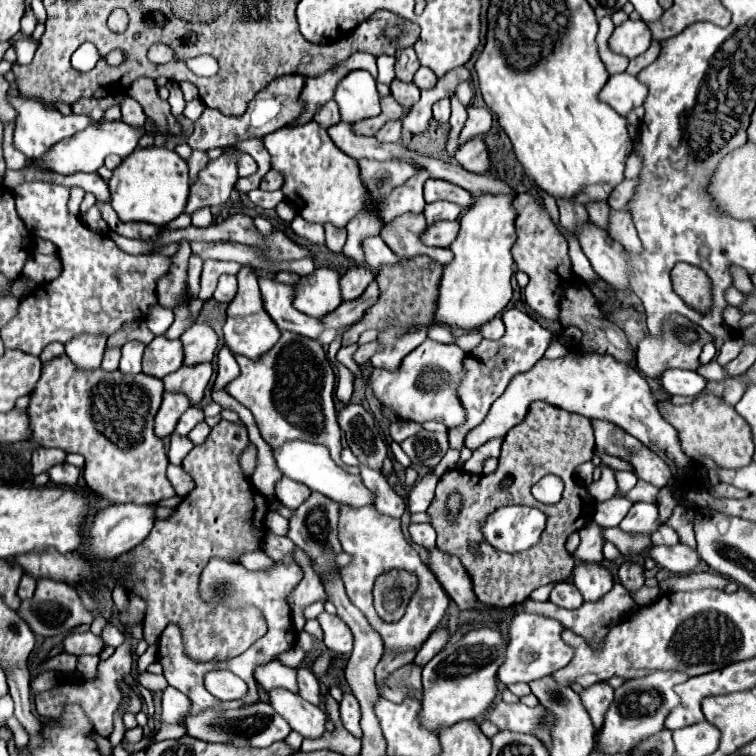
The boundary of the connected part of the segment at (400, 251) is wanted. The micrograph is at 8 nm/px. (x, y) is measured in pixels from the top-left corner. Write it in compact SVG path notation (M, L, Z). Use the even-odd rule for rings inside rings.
M424 214L420 216L400 216L392 228L382 228L380 236L386 240L390 250L398 258L414 258L414 256L430 256L432 260L448 266L454 254L448 248L435 248L422 244L422 234L426 230Z

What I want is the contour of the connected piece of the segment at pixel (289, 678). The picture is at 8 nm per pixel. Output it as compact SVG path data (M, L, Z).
M278 660L262 664L254 670L254 678L260 684L260 688L270 694L276 688L286 688L290 692L298 692L296 686L296 670L280 664Z

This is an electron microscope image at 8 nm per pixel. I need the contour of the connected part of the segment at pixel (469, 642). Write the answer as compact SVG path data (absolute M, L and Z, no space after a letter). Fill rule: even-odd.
M480 628L468 632L454 644L446 644L426 668L422 668L424 698L418 722L434 734L458 724L462 720L474 720L484 714L496 698L496 672L504 662L506 642L498 630Z

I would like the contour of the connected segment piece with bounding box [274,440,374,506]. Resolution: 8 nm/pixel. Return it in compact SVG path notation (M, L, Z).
M286 442L280 450L274 450L274 458L276 464L280 468L280 472L304 486L308 486L314 492L320 492L324 496L328 496L330 500L338 502L338 504L350 504L350 506L368 506L372 504L374 496L372 492L362 484L360 476L352 476L348 472L344 472L340 466L336 466L328 454L328 450L320 444L308 444L308 442Z

